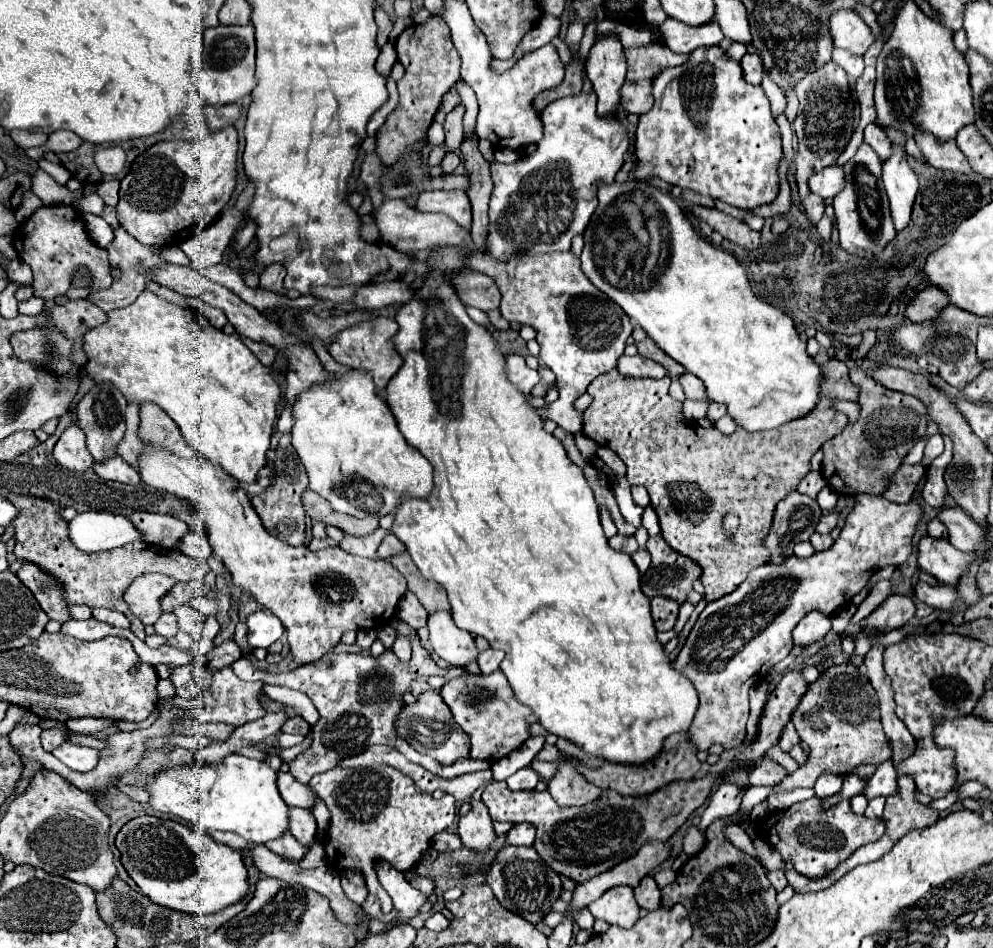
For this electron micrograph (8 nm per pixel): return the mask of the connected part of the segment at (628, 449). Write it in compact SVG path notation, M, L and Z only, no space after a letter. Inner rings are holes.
M829 358L829 360L821 366L821 392L819 392L819 402L817 402L817 406L815 406L807 416L801 416L801 418L797 418L797 420L791 420L791 422L787 422L787 424L781 424L779 428L773 428L773 430L747 432L747 430L743 430L743 428L737 428L733 434L727 436L727 434L721 434L717 426L711 426L709 430L705 430L705 428L699 428L695 422L685 420L683 414L681 414L681 402L673 400L673 398L669 396L669 392L667 392L667 390L669 390L669 384L671 384L671 378L669 378L669 376L665 376L665 378L661 378L661 380L651 380L651 378L627 380L627 378L621 378L615 370L605 372L603 376L595 378L595 380L589 384L589 388L587 388L587 394L593 396L593 402L591 402L589 408L583 412L583 434L589 436L589 438L591 438L593 442L597 442L599 446L611 448L611 450L625 462L625 466L629 468L629 484L633 484L633 486L645 486L645 488L647 488L647 492L649 492L649 496L651 496L651 506L655 508L655 512L657 512L657 516L659 516L661 536L665 538L665 542L667 542L673 550L677 550L679 554L689 556L689 558L693 558L697 564L701 564L701 568L703 568L701 582L703 582L703 586L705 586L705 600L707 600L707 602L713 602L713 600L717 600L717 598L721 598L721 596L733 592L733 590L747 578L749 570L753 570L755 566L761 566L761 564L767 562L767 550L763 548L763 536L765 536L765 534L769 532L769 528L771 528L775 504L777 504L779 500L783 500L783 496L787 496L789 492L793 492L793 490L797 488L797 484L801 482L801 478L811 470L809 460L811 460L811 456L821 448L821 444L823 444L825 440L829 440L831 436L839 434L839 432L847 426L847 416L845 416L843 412L839 412L839 410L833 408L833 400L857 400L857 388L855 388L855 386L851 384L851 380L849 380L849 370L847 370L845 362L841 362L841 360L837 360L837 358ZM725 512L735 512L735 514L739 516L739 530L737 530L733 536L725 536L725 532L721 530L721 518L723 518Z

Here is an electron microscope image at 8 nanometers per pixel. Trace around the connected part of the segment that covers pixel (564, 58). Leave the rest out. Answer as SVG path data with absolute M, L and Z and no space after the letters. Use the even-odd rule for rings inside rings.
M560 37L553 40L553 45L557 48L557 51L560 55L561 61L564 65L568 65L572 62L573 56L570 48L563 42Z

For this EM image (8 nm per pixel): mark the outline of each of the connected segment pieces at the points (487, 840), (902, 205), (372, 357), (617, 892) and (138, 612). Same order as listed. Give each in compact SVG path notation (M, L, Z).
M469 800L473 810L459 818L459 836L463 846L475 852L487 852L491 844L497 840L493 830L493 820L481 800Z
M891 144L891 156L883 162L883 184L891 202L895 228L903 230L909 222L919 182L907 162L907 152L897 144Z
M375 316L373 320L365 320L359 322L357 326L351 326L343 332L339 332L331 344L329 344L329 354L339 362L345 364L349 368L363 368L373 372L373 382L377 388L385 388L387 382L391 380L391 376L399 370L401 356L395 352L391 338L397 334L397 322L393 318L385 318L385 316Z
M615 886L607 890L601 898L589 904L589 912L595 918L621 928L633 928L639 920L639 904L633 898L631 886Z
M143 574L131 582L123 598L129 610L143 624L155 624L157 618L161 616L159 598L165 596L175 586L175 582L177 582L175 578L165 576L165 574Z

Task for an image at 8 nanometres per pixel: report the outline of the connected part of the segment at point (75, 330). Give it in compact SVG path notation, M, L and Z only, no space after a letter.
M69 300L65 306L51 310L51 320L71 340L75 340L75 362L83 366L87 356L81 350L81 338L89 328L101 326L107 320L107 314L89 300Z

